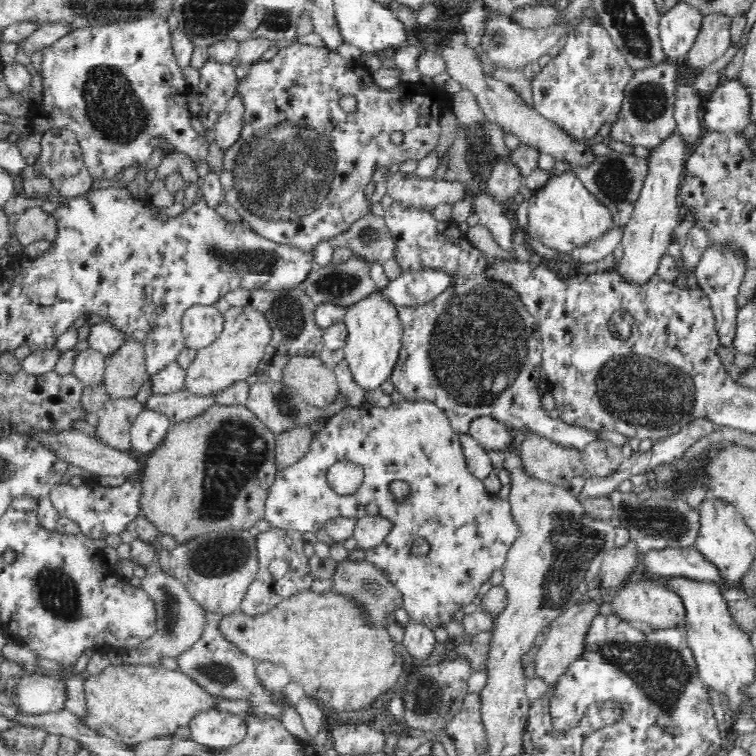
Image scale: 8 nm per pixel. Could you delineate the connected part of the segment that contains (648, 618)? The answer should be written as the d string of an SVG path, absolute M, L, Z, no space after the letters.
M641 578L639 581L633 579L622 590L618 590L610 602L614 607L614 614L637 625L646 622L654 629L685 625L686 605L684 605L682 595L678 591L673 591L649 578Z

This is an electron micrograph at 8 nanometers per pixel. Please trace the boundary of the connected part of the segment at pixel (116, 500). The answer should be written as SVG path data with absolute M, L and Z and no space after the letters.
M70 476L70 482L67 484L58 484L51 494L51 502L64 515L77 522L82 532L91 539L100 537L103 539L106 535L124 532L126 525L134 521L140 512L138 498L142 486L140 480L136 478L127 478L126 482L120 486L101 487L97 485L95 489L89 488L85 483L80 482L76 476Z

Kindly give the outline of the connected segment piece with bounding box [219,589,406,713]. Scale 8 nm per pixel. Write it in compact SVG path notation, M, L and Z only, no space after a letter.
M302 591L282 600L270 614L246 616L243 613L224 615L219 622L222 633L236 643L244 653L257 660L278 662L290 666L290 674L302 686L306 696L321 700L332 712L362 712L378 702L378 696L388 694L404 674L404 650L388 631L388 625L378 625L368 607L354 595L336 592Z

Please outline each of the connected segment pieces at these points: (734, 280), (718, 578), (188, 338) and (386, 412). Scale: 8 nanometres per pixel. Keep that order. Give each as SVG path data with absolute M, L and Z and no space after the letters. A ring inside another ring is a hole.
M714 243L708 247L702 256L702 262L695 272L697 282L711 302L711 309L715 316L715 329L719 336L721 348L727 354L734 354L734 360L742 357L736 345L736 330L738 328L738 305L739 288L744 280L748 267L748 251L742 245L732 245L732 243Z
M693 545L652 550L648 556L644 556L644 563L648 575L667 580L682 578L720 584L725 578L721 568Z
M215 305L189 308L181 320L185 346L200 350L210 346L224 330L224 315Z
M397 399L392 405L383 407L372 407L367 410L366 407L362 408L344 408L340 412L336 413L330 419L326 421L325 428L316 433L309 452L302 458L297 464L286 468L283 472L277 474L274 485L270 487L269 498L266 502L265 519L274 528L289 528L294 530L300 530L300 532L306 532L306 534L316 533L318 530L323 530L323 526L336 518L348 518L348 519L360 519L363 517L374 516L377 518L388 518L393 524L393 528L390 529L389 536L385 538L380 546L374 549L366 549L365 557L363 560L369 562L374 569L382 571L384 579L388 585L392 585L394 590L399 592L401 596L401 606L404 607L410 617L418 619L420 622L426 623L426 625L435 629L437 626L446 626L446 624L452 620L452 615L456 610L464 607L466 604L470 604L476 596L479 588L484 586L485 582L490 581L490 578L496 570L503 570L506 559L508 558L508 552L512 548L516 538L520 534L520 525L518 521L514 519L513 507L509 500L500 498L499 494L490 494L484 487L483 480L477 478L465 463L465 457L463 456L463 447L461 444L460 433L454 431L454 428L450 424L448 415L441 408L438 408L435 404L424 401L410 401ZM339 461L352 461L357 463L363 469L362 484L356 488L354 494L339 494L335 492L329 485L327 480L328 468ZM392 480L404 480L410 485L410 495L408 499L402 505L396 505L388 493L388 484ZM418 540L426 540L430 544L430 550L426 555L414 554L414 542Z

